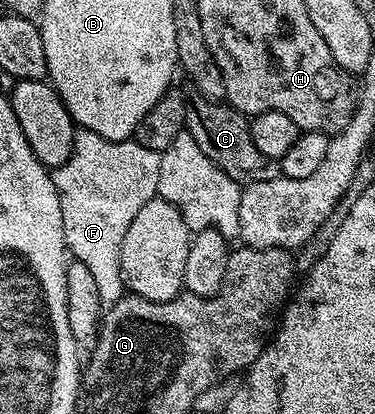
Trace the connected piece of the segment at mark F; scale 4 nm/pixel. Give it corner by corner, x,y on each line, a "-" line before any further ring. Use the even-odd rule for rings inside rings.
79,129
74,135
74,147
68,156
66,163
57,167
53,171
52,177
56,184
56,192
60,196
60,216
64,216
64,240
69,257
75,262
86,265
92,271
92,277
96,280
96,289
100,292
100,300
103,307
109,308
116,305
119,300
127,293
126,285
122,279
122,269
120,268
120,248
124,248
124,236
128,233
128,228
132,225
132,220
148,200
155,198
158,192
158,181
160,180
160,160
162,159
159,151
152,148
144,148
137,140
127,140
124,142
113,142
104,136
96,136
96,132
91,130

